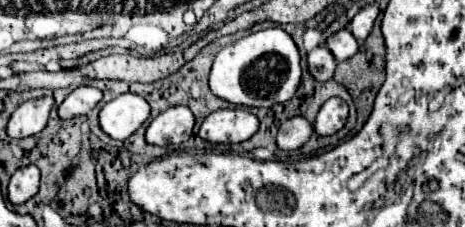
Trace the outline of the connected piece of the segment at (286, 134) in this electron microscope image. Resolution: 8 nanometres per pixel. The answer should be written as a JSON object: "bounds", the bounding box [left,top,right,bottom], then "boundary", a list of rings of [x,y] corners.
{"bounds":[277,116,313,150],"boundary":[[[293,116],[285,120],[277,132],[277,146],[281,150],[297,150],[301,148],[313,132],[313,126],[303,116]]]}

